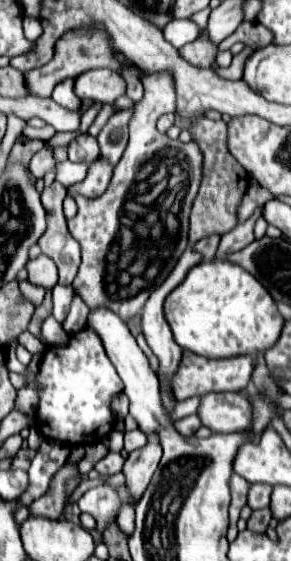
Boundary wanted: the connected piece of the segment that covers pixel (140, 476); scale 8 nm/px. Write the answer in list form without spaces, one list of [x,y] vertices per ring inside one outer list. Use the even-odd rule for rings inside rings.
[[[150,436],[144,448],[128,454],[126,464],[124,464],[124,476],[126,476],[126,488],[132,496],[132,504],[140,500],[142,492],[150,484],[150,478],[158,468],[160,456],[162,456],[162,448],[156,436]]]

